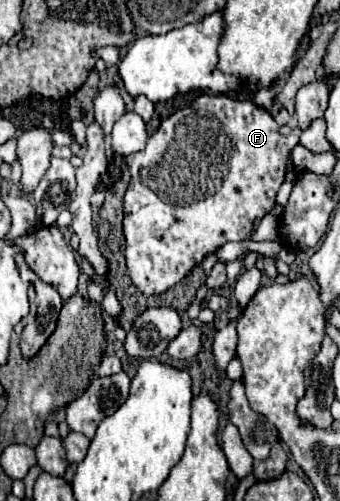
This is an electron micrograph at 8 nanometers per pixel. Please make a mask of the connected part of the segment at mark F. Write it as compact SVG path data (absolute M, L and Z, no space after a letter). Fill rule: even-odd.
M202 94L190 106L168 116L160 124L160 128L148 138L146 148L142 152L136 152L132 156L132 162L130 162L132 178L130 178L126 196L124 196L124 236L126 236L124 256L126 256L126 264L128 264L128 274L130 274L130 280L134 282L134 286L146 296L158 296L158 294L166 292L168 288L172 288L174 284L178 284L194 266L198 266L208 254L216 252L222 244L226 244L230 240L250 240L250 234L254 230L254 222L260 220L274 206L274 198L276 198L280 184L284 180L284 162L288 162L292 148L300 142L300 132L302 130L296 126L292 130L292 134L282 136L280 126L274 122L274 118L270 116L268 110L262 110L252 100L232 100L232 98L222 96L222 94L220 96Z

